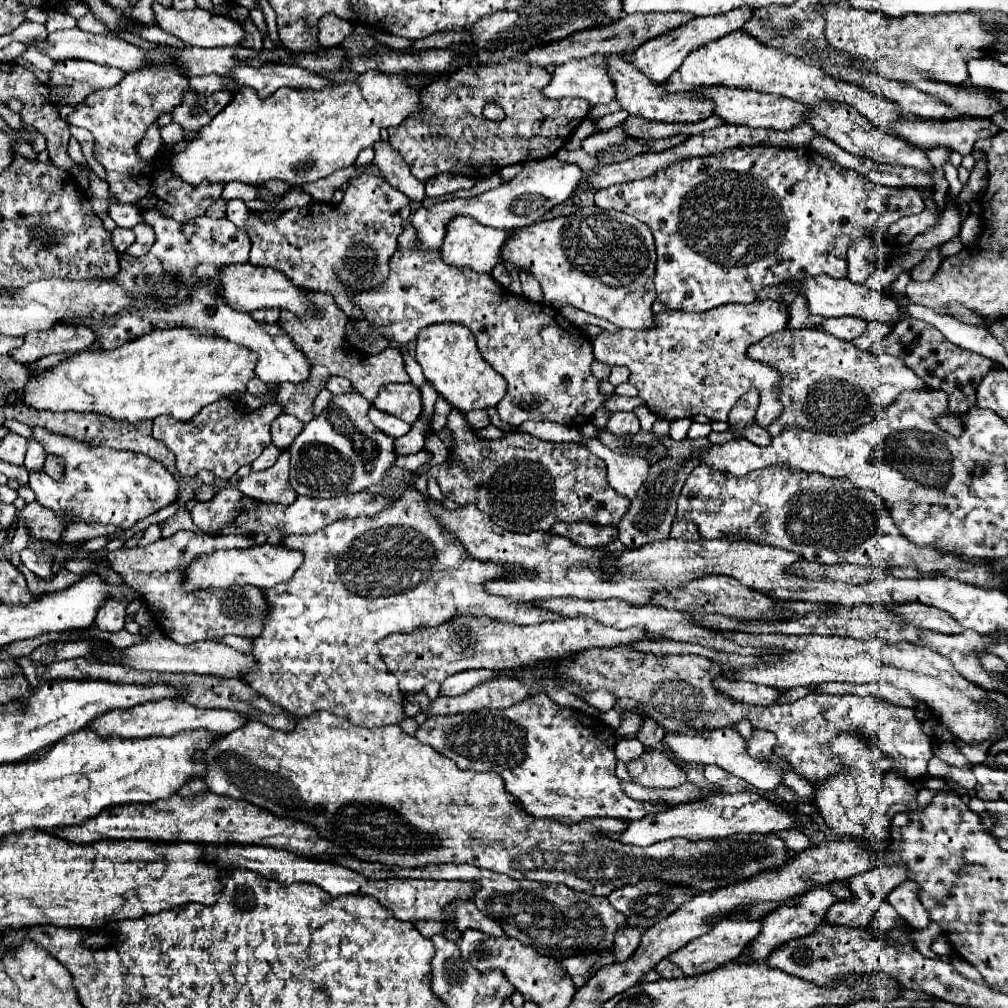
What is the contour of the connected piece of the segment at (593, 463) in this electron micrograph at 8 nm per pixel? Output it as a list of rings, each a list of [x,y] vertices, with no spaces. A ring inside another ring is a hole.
[[[453,409],[448,416],[446,428],[452,431],[454,447],[444,463],[430,469],[430,477],[438,481],[444,497],[452,499],[458,505],[476,505],[506,531],[548,531],[558,521],[572,523],[580,519],[588,519],[596,525],[618,525],[618,521],[624,517],[624,511],[628,511],[630,501],[608,485],[604,461],[578,443],[542,441],[524,431],[510,433],[498,441],[482,439],[474,435],[474,429],[466,423],[464,413],[458,409]]]

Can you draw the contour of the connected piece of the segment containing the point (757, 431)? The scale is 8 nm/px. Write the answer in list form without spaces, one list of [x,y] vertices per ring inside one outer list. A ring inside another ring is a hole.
[[[756,423],[754,425],[750,425],[750,427],[744,427],[744,429],[734,429],[738,435],[742,435],[744,439],[748,439],[748,441],[752,441],[754,445],[768,445],[770,441],[772,441],[772,437],[768,435],[768,431],[766,429],[762,429],[762,427],[758,427]]]

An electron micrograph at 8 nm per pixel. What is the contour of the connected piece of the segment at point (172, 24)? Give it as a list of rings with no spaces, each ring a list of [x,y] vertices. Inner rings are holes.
[[[154,3],[152,9],[154,9],[156,25],[162,31],[178,37],[180,41],[184,41],[190,47],[226,47],[226,45],[238,45],[240,39],[244,37],[244,31],[242,31],[242,27],[236,21],[232,21],[228,17],[222,17],[222,15],[216,15],[216,13],[210,13],[210,11],[204,11],[204,9],[198,9],[198,7],[196,9],[188,9],[188,11],[176,11],[172,7],[164,7],[160,3]]]

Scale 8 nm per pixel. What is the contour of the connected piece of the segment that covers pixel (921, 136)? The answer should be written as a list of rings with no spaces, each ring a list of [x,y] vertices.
[[[960,117],[960,119],[950,119],[950,121],[926,121],[926,119],[910,119],[910,121],[900,121],[894,123],[892,129],[904,137],[904,141],[908,141],[914,147],[920,147],[922,151],[930,151],[936,147],[948,147],[960,155],[968,155],[974,149],[974,143],[978,139],[986,139],[992,137],[996,133],[1000,133],[1002,129],[992,123],[992,119],[976,119],[976,117]]]

